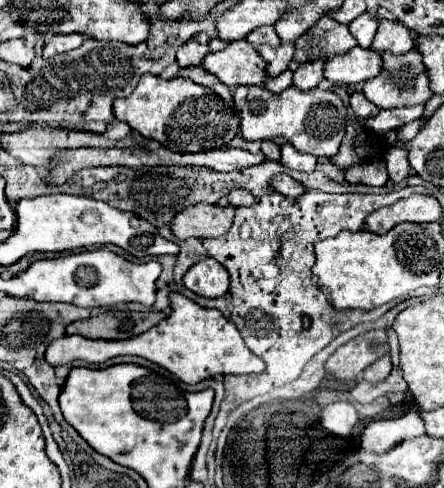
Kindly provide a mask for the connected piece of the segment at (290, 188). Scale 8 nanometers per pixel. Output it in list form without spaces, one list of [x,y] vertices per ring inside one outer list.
[[[281,173],[279,175],[279,185],[271,185],[271,187],[275,191],[279,191],[279,193],[283,193],[287,197],[295,197],[295,199],[305,193],[305,187],[299,181],[295,181],[293,177],[289,177],[287,173]]]

